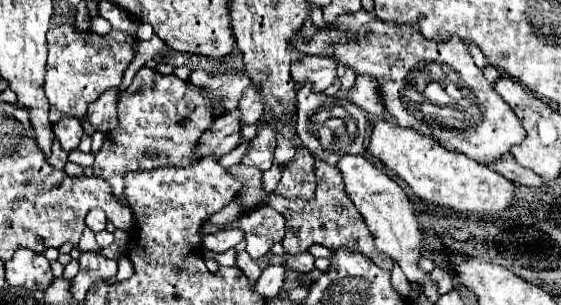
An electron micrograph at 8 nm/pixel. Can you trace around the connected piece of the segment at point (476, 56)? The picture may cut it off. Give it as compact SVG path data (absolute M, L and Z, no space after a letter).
M464 40L464 43L467 44L476 66L483 70L488 64L487 57L481 52L481 50L475 44L471 44L471 41Z

